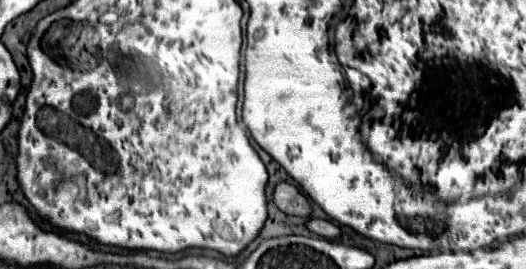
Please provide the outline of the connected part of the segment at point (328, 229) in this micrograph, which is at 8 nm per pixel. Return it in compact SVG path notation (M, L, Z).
M310 218L310 220L306 222L306 228L308 228L310 232L322 236L322 238L328 238L328 240L334 240L334 238L340 236L340 228L338 228L336 224L332 224L332 222L328 222L328 220Z

